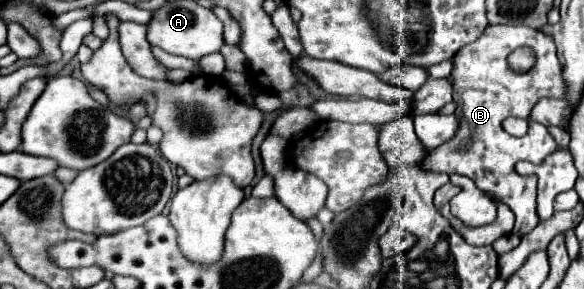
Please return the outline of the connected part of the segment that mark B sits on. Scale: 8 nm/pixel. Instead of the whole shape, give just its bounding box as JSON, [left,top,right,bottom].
[420,26,562,236]

